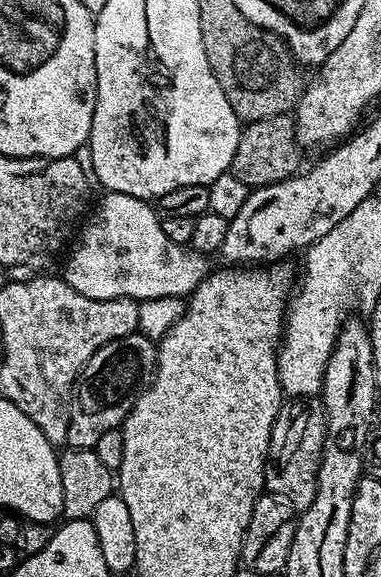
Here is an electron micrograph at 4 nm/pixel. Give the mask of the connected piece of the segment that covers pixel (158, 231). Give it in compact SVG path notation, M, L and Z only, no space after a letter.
M106 192L103 197L95 208L93 205L85 221L86 229L85 224L81 229L82 237L81 232L77 237L78 249L75 250L74 256L66 260L66 284L72 286L72 290L97 300L128 298L141 302L152 298L189 297L208 275L207 257L185 244L172 242L172 238L164 234L159 213L147 201L119 192Z

